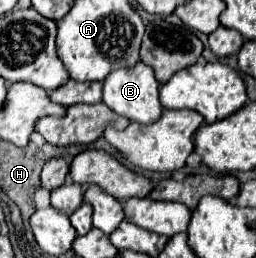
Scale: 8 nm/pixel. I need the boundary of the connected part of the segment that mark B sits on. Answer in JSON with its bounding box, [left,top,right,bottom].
[104,62,162,124]

